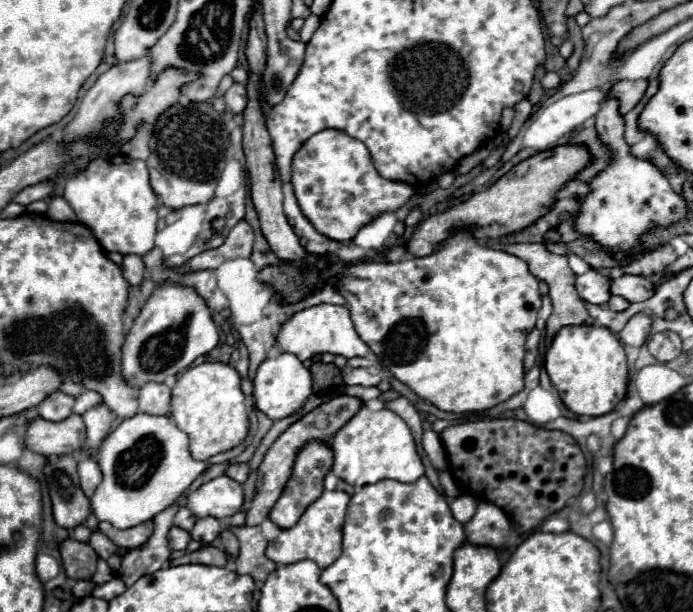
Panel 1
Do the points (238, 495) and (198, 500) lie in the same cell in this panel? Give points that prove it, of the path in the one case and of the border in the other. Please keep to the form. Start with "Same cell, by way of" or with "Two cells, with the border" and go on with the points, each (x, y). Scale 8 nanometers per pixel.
Same cell, by way of (218, 498)

